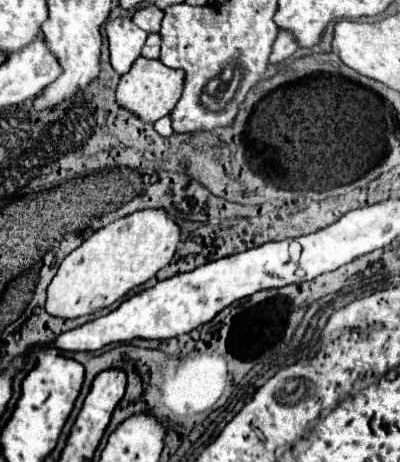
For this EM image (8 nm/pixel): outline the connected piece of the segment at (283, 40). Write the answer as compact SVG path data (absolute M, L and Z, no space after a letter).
M282 31L272 47L270 63L280 63L280 61L288 59L296 49L298 49L298 43L294 43L294 35L290 35L290 31Z

